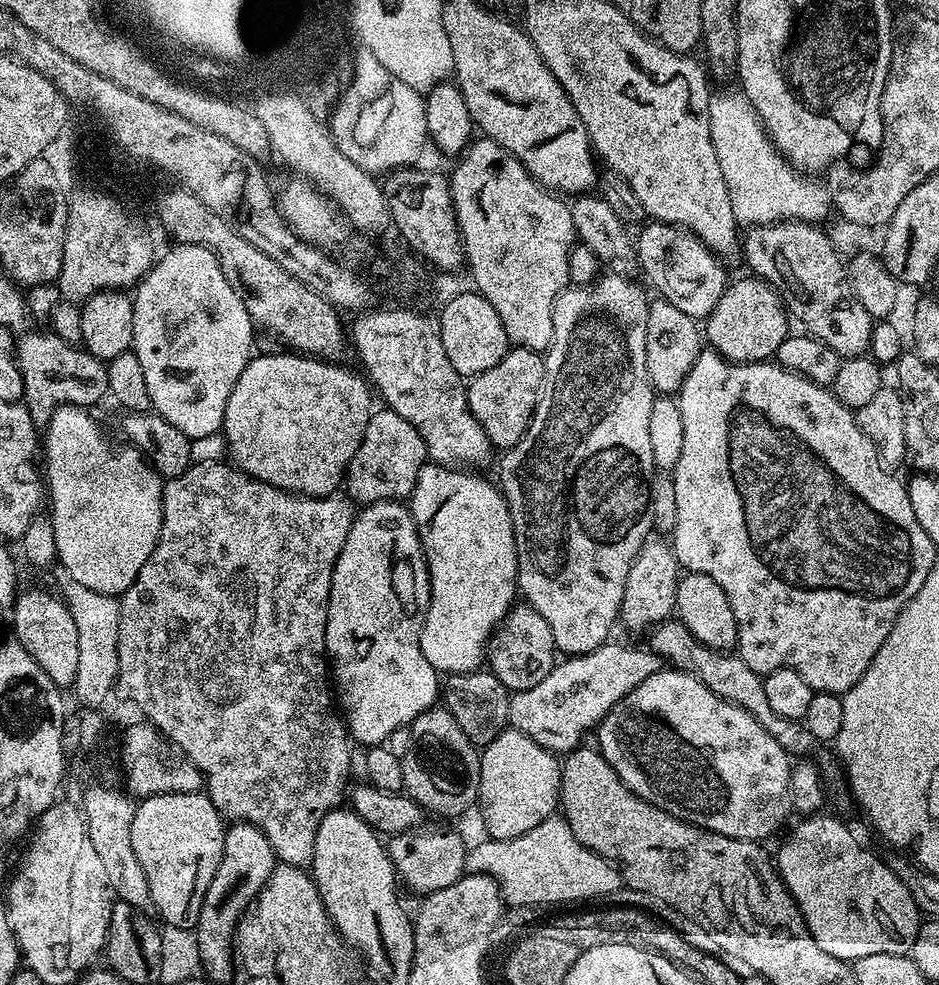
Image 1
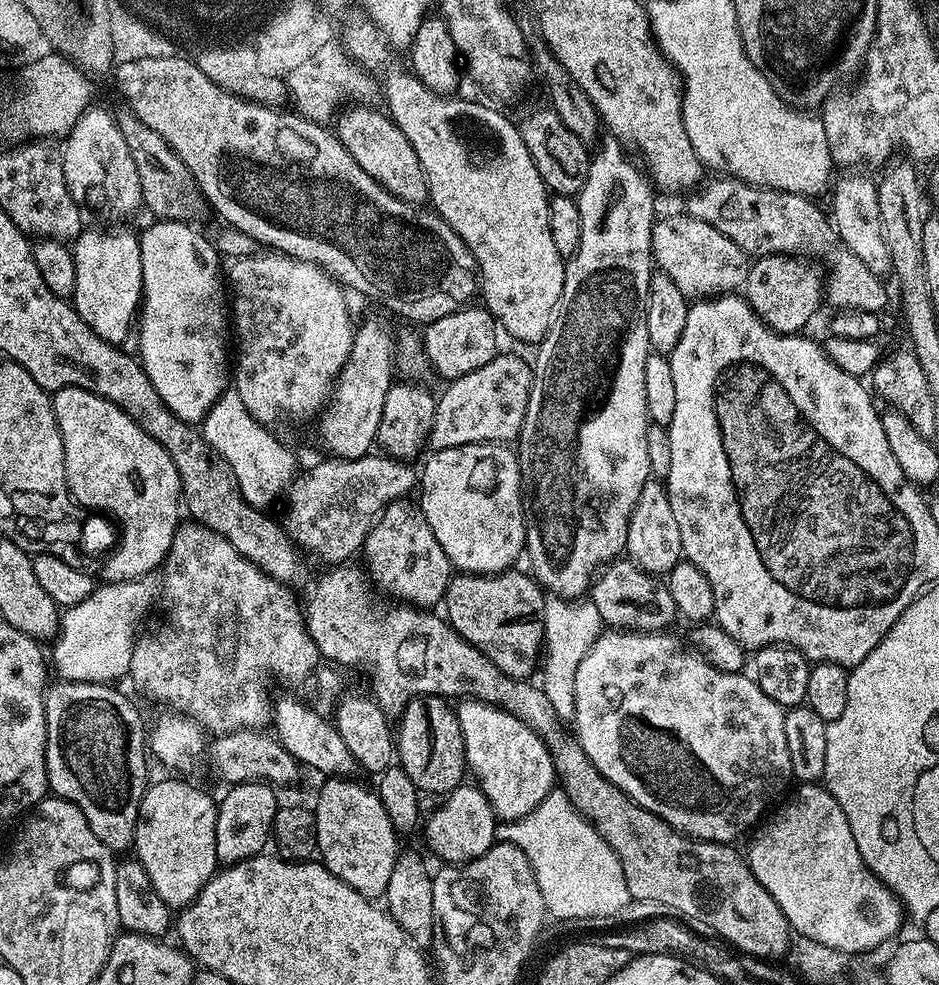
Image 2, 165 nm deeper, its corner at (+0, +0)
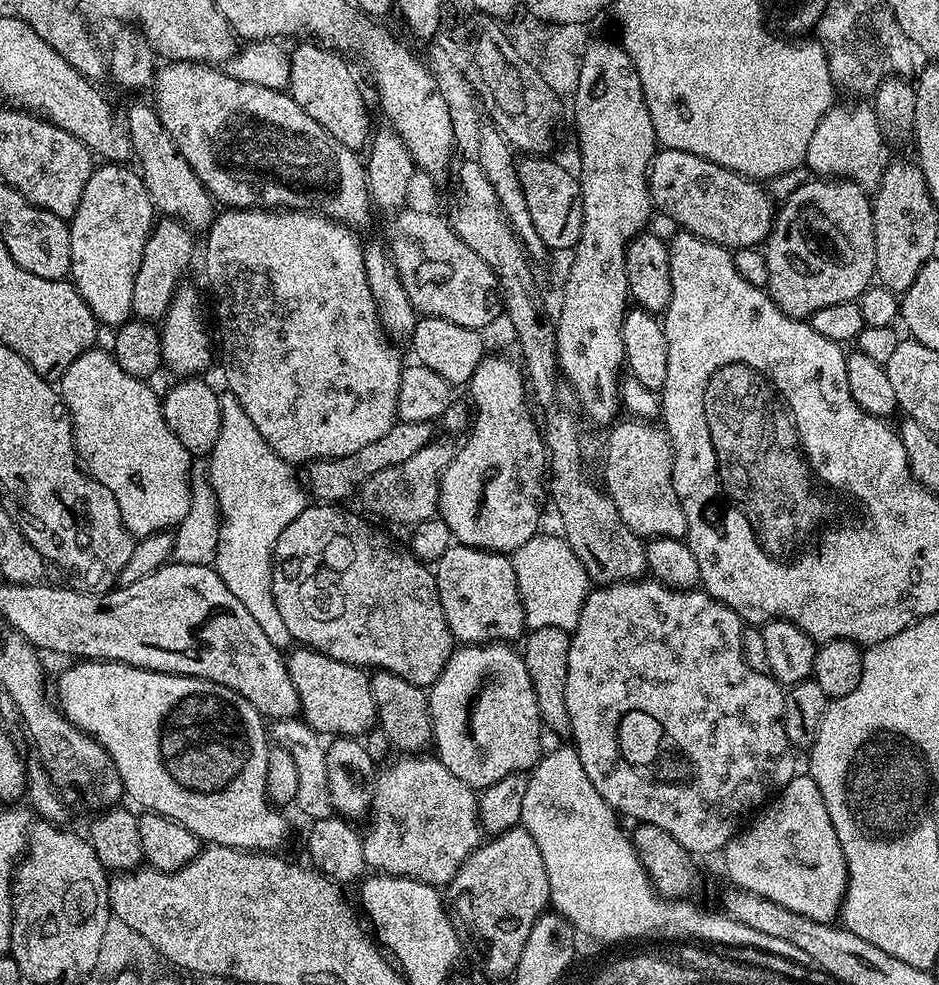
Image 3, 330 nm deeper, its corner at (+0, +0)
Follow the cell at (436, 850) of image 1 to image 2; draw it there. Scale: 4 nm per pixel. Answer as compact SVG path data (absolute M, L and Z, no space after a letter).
M465 782L453 792L447 793L441 808L432 812L428 825L424 828L424 836L432 847L432 852L445 865L467 864L469 860L486 854L493 844L497 843L496 825L498 823L488 800L480 793L479 788Z

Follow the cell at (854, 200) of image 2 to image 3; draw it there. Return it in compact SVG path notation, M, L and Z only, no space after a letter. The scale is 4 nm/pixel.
M852 102L829 108L818 122L818 130L810 138L804 164L810 172L820 178L853 180L865 190L879 188L884 172L888 169L890 156L884 153L886 141L880 130L876 109L868 102Z

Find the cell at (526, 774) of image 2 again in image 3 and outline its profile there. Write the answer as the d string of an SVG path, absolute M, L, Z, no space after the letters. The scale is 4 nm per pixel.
M497 642L495 644L470 644L457 647L455 651L453 651L450 659L446 662L442 674L438 674L438 678L427 689L428 713L432 716L432 744L434 745L435 755L442 762L442 766L446 766L446 770L450 770L450 774L454 774L454 778L466 782L473 788L473 790L483 790L490 786L494 786L494 782L498 782L507 776L527 774L531 772L532 769L535 768L536 763L540 761L542 755L542 747L540 748L542 723L538 710L538 700L535 698L534 686L531 685L530 673L526 670L524 657L519 651L517 651L517 649L515 652L512 648L515 647L508 642Z

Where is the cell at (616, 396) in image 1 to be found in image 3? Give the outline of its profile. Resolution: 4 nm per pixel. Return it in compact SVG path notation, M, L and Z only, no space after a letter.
M590 40L579 71L577 90L570 97L572 116L576 119L577 130L580 131L578 179L582 194L582 234L574 249L576 257L568 268L560 317L557 315L554 320L561 377L568 381L576 403L587 419L589 416L592 420L608 420L607 422L615 421L616 411L619 413L622 408L618 383L618 377L625 367L622 322L625 312L630 308L626 250L628 243L647 229L644 227L647 226L648 219L654 216L652 195L648 193L648 170L652 167L652 158L658 151L654 122L650 122L650 110L642 94L638 70L630 54L626 54L624 45L612 40Z

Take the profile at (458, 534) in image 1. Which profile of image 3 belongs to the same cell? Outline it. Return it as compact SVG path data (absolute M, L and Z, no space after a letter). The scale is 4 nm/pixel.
M485 355L483 362L474 370L472 379L466 385L466 391L476 399L476 408L474 404L474 419L470 424L470 431L467 433L468 441L461 448L455 449L450 466L440 479L440 502L438 505L438 516L444 520L446 526L451 532L451 539L458 544L465 544L471 548L482 548L485 552L498 552L501 554L511 554L516 552L530 538L534 538L541 531L540 528L540 503L546 500L546 449L544 446L544 437L542 435L541 425L532 417L532 412L528 409L529 397L526 395L526 376L522 371L521 365L512 360L507 360L504 356Z

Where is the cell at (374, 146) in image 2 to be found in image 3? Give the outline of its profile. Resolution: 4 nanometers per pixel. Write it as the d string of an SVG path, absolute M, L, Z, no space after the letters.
M319 42L304 43L308 44L300 44L290 52L288 95L343 148L363 149L370 140L368 108L364 105L364 96L360 93L355 74L348 69L349 61L341 53Z

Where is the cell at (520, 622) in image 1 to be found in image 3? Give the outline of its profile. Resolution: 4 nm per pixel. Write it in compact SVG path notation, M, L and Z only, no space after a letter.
M452 542L441 556L434 561L438 598L442 602L442 614L446 614L448 628L461 645L495 644L516 642L525 635L524 607L514 574L514 566L507 555L485 552L482 548L471 548Z

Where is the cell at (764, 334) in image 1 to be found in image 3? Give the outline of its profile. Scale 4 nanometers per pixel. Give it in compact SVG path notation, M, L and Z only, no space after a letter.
M811 178L779 205L763 253L769 267L766 291L787 316L811 318L822 306L859 301L876 274L874 218L869 193L853 180Z

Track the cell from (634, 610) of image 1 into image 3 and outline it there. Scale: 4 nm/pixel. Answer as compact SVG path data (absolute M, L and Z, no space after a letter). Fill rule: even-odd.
M624 418L613 423L608 432L608 457L604 460L603 487L614 502L622 522L635 536L665 536L684 540L688 534L686 514L674 494L672 481L672 440L656 422ZM621 423L621 424L620 424Z

